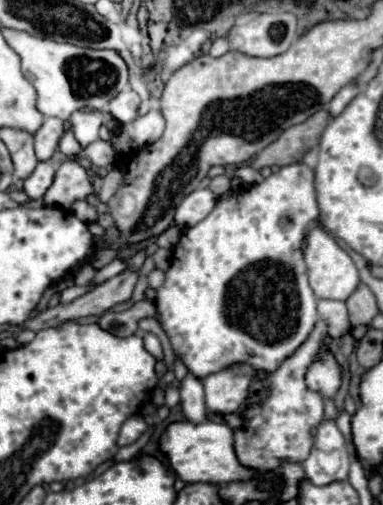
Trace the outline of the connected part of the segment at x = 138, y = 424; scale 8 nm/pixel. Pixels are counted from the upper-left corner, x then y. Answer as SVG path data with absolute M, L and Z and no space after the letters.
M139 415L129 417L129 419L123 423L123 427L121 427L121 435L119 435L117 445L123 447L123 445L135 443L135 441L141 437L141 433L143 433L145 429L147 429L147 423L145 423Z

